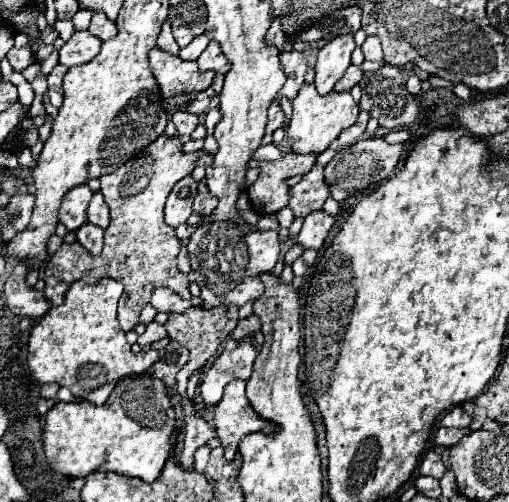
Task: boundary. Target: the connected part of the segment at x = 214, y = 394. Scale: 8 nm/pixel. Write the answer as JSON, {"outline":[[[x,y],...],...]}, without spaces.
{"outline":[[[240,341],[234,351],[224,351],[202,377],[200,395],[204,403],[216,405],[222,399],[224,387],[232,379],[248,381],[248,377],[252,375],[256,355],[256,349],[248,341]]]}

